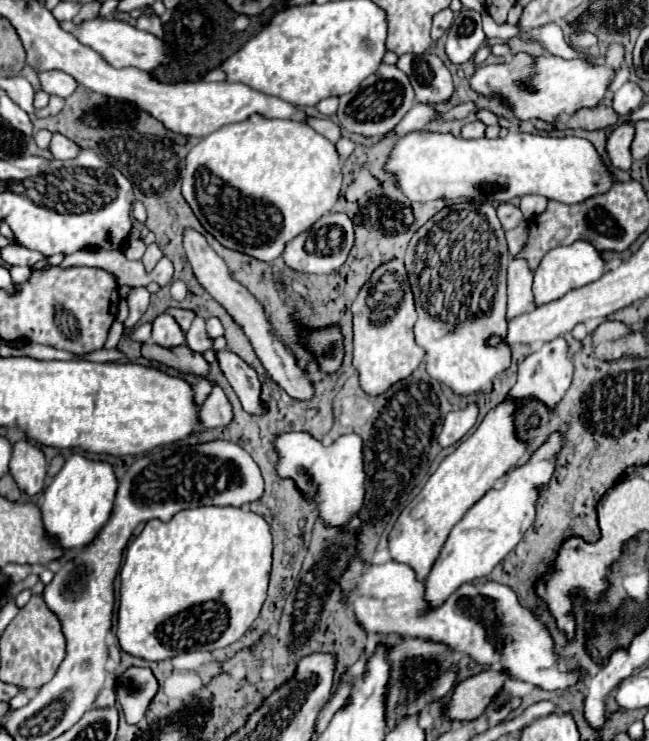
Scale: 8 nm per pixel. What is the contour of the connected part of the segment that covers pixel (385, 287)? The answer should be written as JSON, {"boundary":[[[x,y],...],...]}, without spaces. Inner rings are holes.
{"boundary":[[[388,260],[374,270],[370,280],[360,288],[354,304],[354,366],[360,372],[360,386],[366,394],[386,392],[398,380],[410,376],[424,358],[424,350],[414,342],[412,326],[416,322],[414,296],[410,290],[404,260]]]}

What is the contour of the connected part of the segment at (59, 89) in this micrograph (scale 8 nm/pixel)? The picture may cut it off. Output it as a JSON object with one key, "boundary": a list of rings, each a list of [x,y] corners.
{"boundary":[[[48,70],[48,72],[40,72],[40,88],[46,90],[48,94],[56,94],[56,96],[62,96],[62,98],[68,98],[78,82],[74,76],[68,76],[60,70]]]}

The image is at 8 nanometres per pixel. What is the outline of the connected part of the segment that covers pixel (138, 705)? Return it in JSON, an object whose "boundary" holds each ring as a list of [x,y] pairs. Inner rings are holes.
{"boundary":[[[128,668],[118,682],[120,704],[128,724],[138,724],[158,690],[158,682],[150,668]]]}

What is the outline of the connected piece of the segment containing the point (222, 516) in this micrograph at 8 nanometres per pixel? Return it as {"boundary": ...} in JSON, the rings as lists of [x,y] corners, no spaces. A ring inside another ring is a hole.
{"boundary":[[[238,506],[180,510],[170,522],[150,520],[126,548],[120,570],[118,640],[124,652],[144,660],[166,660],[180,652],[212,652],[236,642],[258,618],[266,600],[273,538],[268,522]]]}

